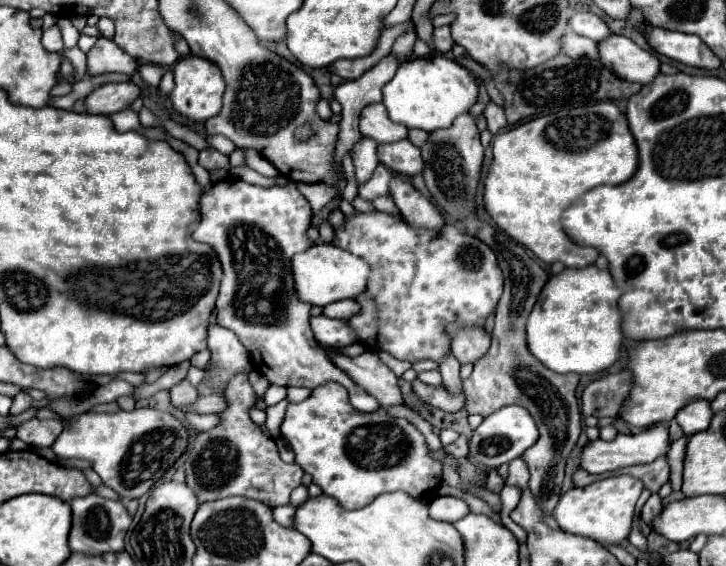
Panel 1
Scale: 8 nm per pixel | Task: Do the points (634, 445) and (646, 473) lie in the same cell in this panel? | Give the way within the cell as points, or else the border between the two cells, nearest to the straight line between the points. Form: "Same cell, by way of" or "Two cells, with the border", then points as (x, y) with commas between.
Two cells, with the border (612, 473), (624, 467), (651, 463), (652, 461), (654, 461), (654, 459), (657, 459), (658, 457), (667, 454)

